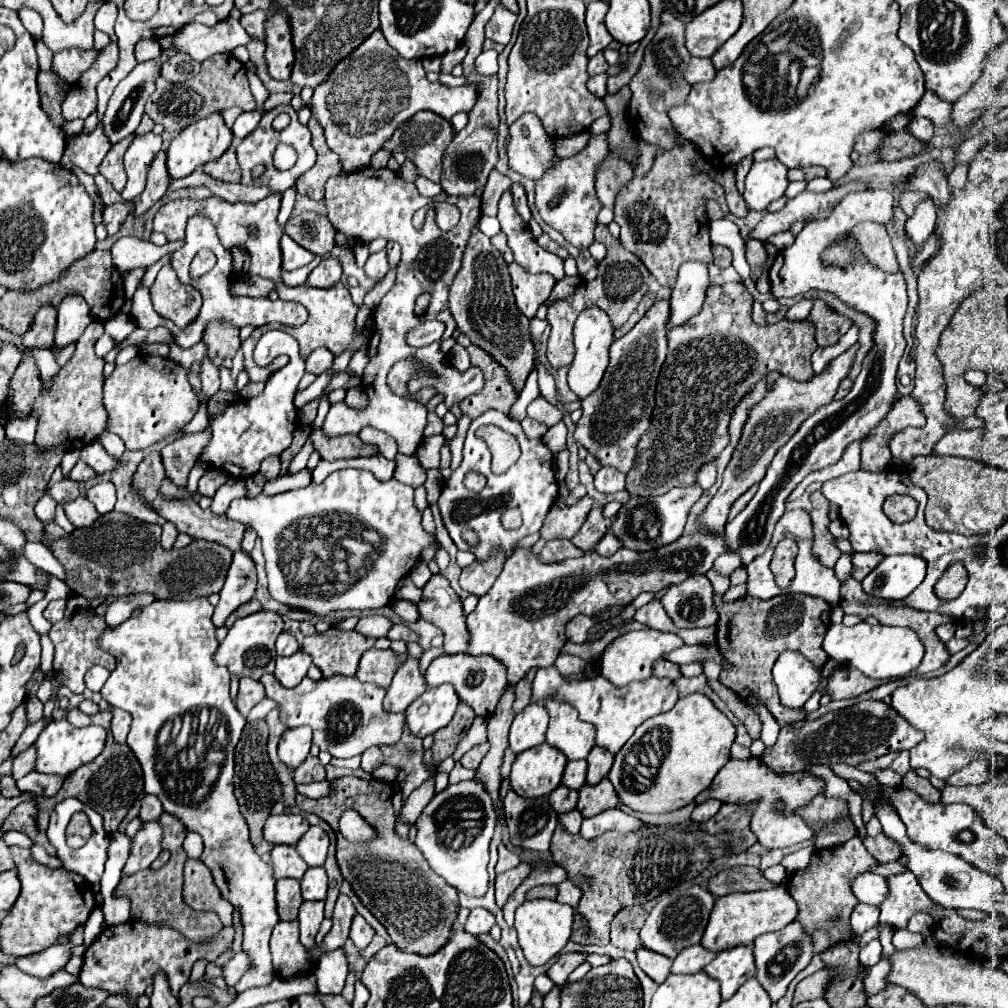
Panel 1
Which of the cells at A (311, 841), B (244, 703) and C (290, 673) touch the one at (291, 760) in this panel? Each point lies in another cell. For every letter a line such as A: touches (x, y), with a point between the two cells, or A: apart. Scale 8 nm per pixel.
A: apart
B: apart
C: apart

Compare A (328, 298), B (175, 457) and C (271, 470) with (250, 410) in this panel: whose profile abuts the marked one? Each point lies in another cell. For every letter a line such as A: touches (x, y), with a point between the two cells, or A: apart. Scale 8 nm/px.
A: touches (295, 340)
B: touches (204, 445)
C: touches (266, 458)

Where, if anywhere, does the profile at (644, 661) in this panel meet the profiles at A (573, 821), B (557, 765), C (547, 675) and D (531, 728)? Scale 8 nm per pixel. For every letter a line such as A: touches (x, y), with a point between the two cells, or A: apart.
A: apart
B: apart
C: touches (624, 684)
D: apart

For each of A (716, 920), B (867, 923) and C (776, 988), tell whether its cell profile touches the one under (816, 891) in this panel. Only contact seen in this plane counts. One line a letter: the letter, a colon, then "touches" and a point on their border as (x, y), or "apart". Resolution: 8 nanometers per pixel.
A: touches (794, 903)
B: touches (850, 922)
C: touches (807, 934)

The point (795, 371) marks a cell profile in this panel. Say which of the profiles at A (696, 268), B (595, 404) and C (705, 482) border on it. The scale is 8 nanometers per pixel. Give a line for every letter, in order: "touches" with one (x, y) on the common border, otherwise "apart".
A: touches (695, 313)
B: touches (653, 405)
C: touches (699, 470)

